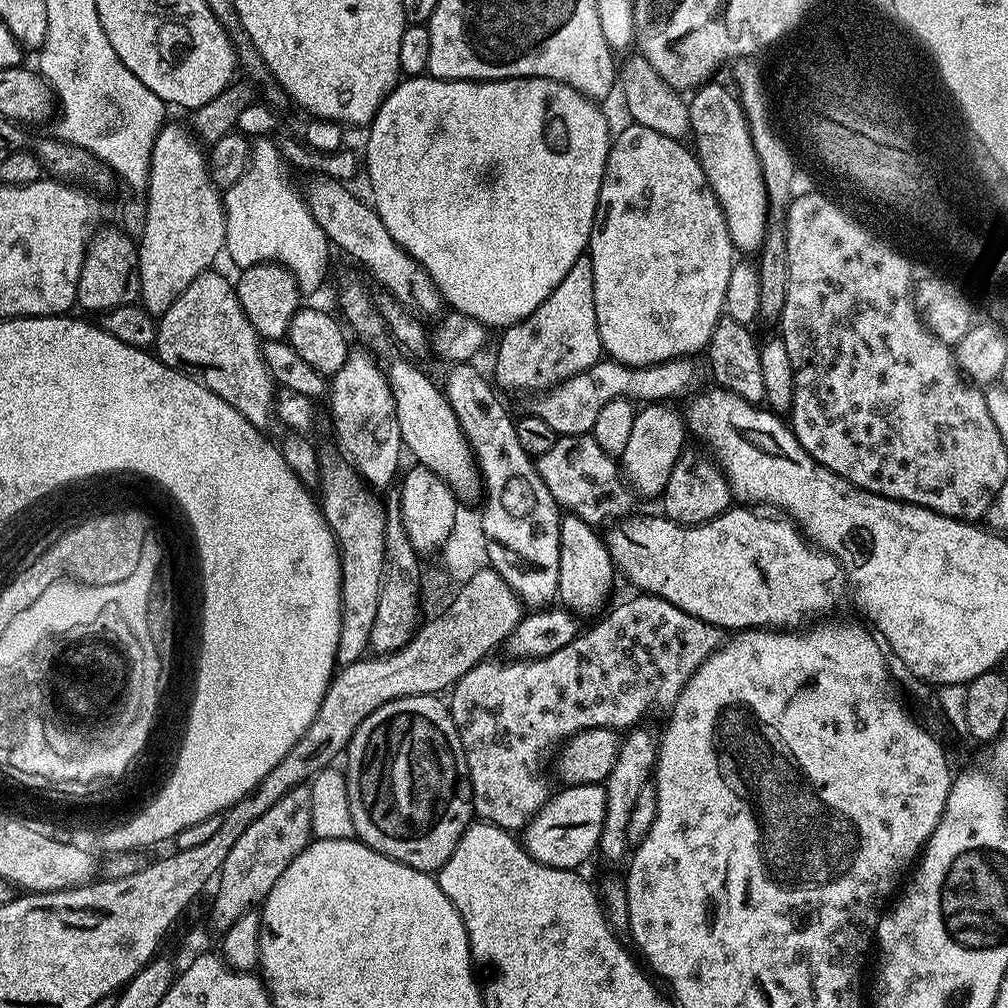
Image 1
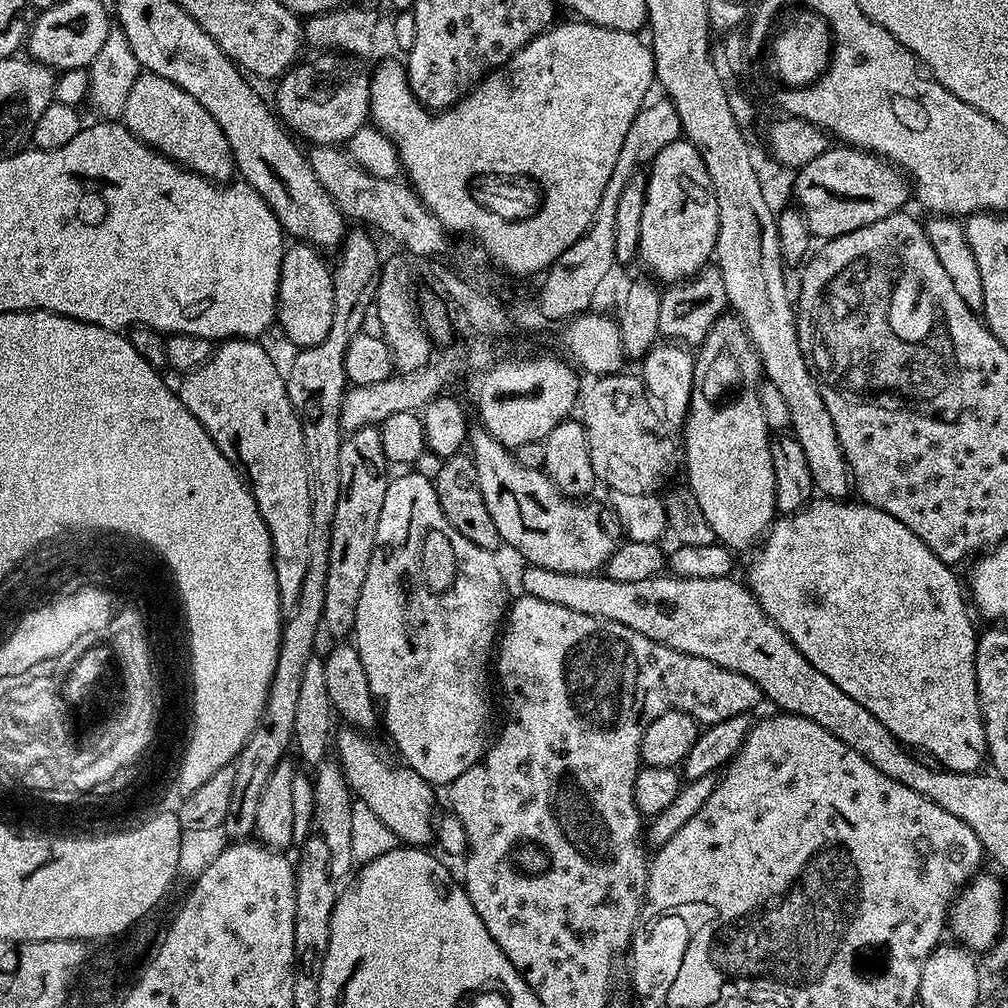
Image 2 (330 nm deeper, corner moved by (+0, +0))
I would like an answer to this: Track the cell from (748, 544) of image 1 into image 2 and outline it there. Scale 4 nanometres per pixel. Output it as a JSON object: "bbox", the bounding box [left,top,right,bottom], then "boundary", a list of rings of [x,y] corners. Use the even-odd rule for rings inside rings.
{"bbox":[746,498,986,773],"boundary":[[[816,498],[807,506],[781,515],[768,528],[763,537],[764,545],[757,550],[756,557],[753,558],[752,565],[748,568],[746,587],[765,615],[780,628],[782,634],[786,634],[786,638],[792,640],[796,649],[817,670],[826,674],[826,678],[830,678],[830,682],[834,682],[834,686],[838,686],[843,692],[850,694],[850,698],[854,698],[854,702],[866,706],[866,710],[870,710],[870,714],[874,714],[874,718],[878,718],[878,722],[882,722],[882,726],[886,726],[886,730],[890,730],[890,734],[897,736],[901,744],[911,746],[913,749],[925,748],[933,756],[931,759],[949,772],[975,773],[981,767],[979,764],[985,763],[986,749],[984,746],[984,724],[980,721],[980,703],[976,689],[978,632],[975,632],[970,625],[964,624],[968,620],[969,605],[960,603],[966,600],[965,593],[964,596],[960,593],[960,584],[956,581],[955,574],[944,565],[947,563],[941,557],[933,554],[909,528],[902,526],[902,522],[898,522],[898,518],[863,502],[847,504],[848,502],[844,498]]]}

